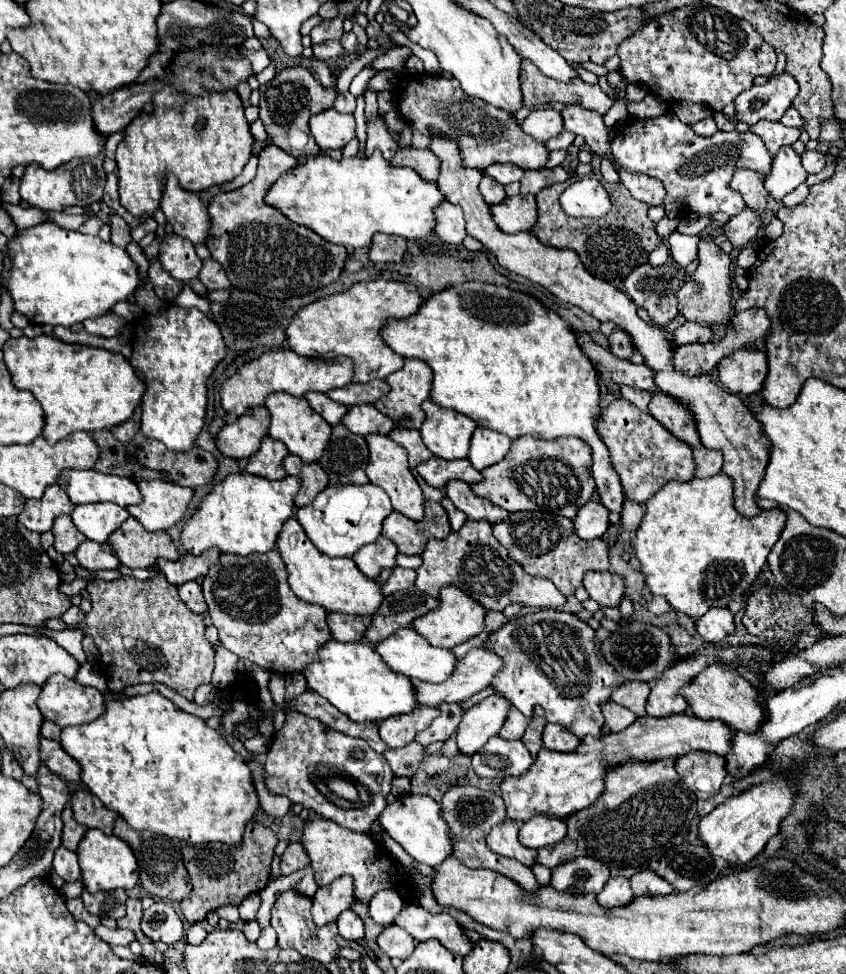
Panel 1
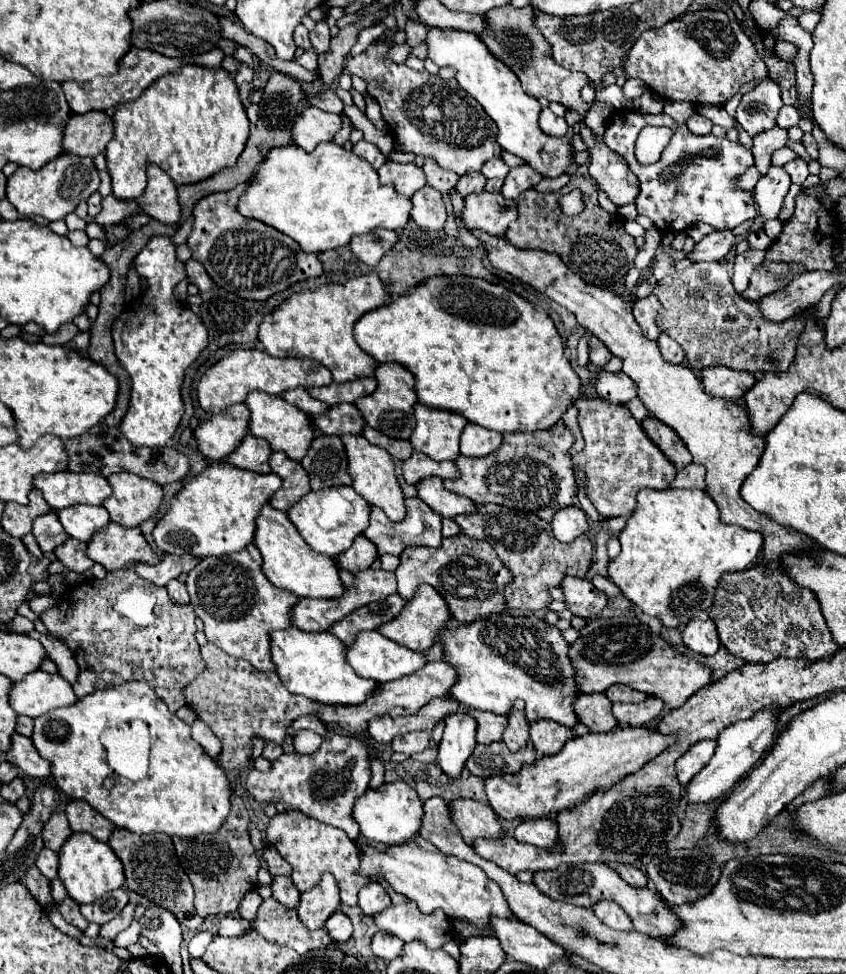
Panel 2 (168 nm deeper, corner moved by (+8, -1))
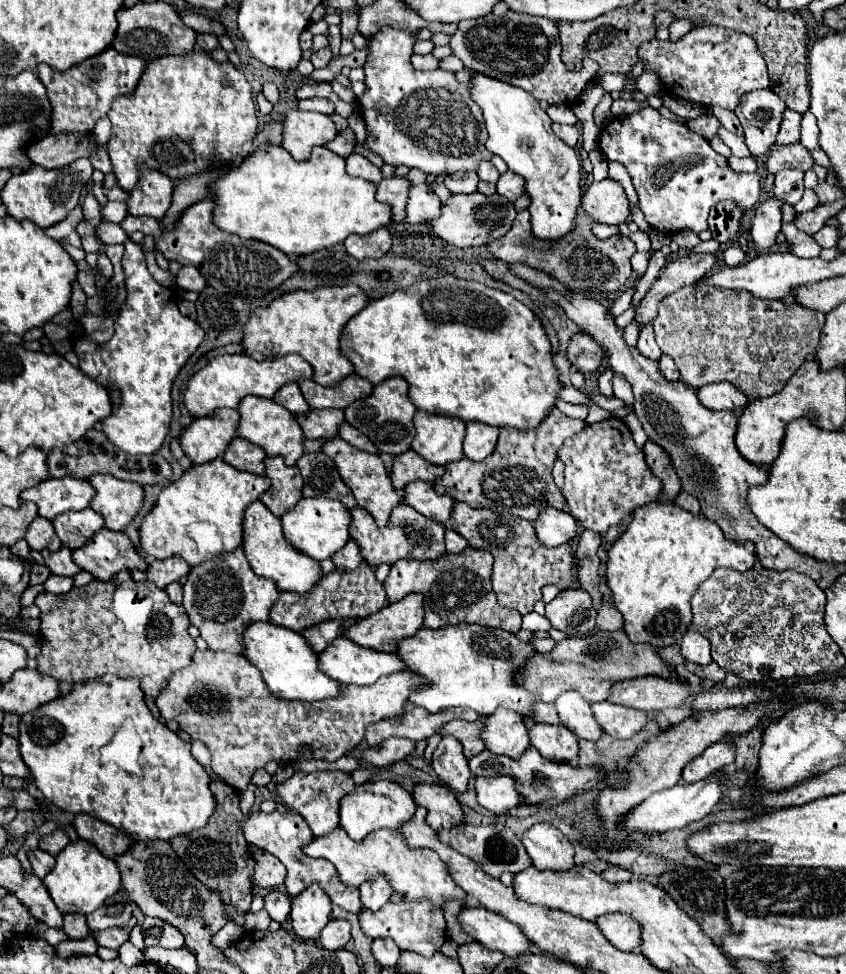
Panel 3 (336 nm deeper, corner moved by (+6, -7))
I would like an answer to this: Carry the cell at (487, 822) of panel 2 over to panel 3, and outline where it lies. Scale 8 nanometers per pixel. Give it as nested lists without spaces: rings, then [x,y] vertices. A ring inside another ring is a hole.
[[[416,785],[412,793],[414,801],[428,809],[428,825],[436,831],[454,829],[466,825],[464,811],[456,795],[444,785]]]

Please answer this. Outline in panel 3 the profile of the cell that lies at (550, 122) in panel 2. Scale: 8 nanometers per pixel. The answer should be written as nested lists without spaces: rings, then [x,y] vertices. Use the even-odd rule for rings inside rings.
[[[552,123],[552,131],[554,131],[564,143],[568,143],[570,147],[576,147],[580,133],[578,133],[578,129],[576,129],[574,125],[558,125],[558,123]]]

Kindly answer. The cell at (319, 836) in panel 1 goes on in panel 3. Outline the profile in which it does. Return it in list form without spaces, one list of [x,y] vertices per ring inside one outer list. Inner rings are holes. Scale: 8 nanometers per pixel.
[[[258,811],[258,813],[252,813],[246,819],[242,831],[244,831],[244,837],[246,837],[248,843],[256,845],[262,851],[272,853],[274,857],[278,857],[282,861],[282,865],[288,871],[284,885],[286,885],[286,891],[292,897],[300,895],[310,883],[316,881],[330,895],[330,899],[332,899],[334,905],[340,905],[340,907],[344,907],[346,911],[352,911],[352,913],[360,913],[362,911],[360,909],[362,907],[362,903],[360,903],[360,891],[356,887],[346,887],[340,881],[338,871],[336,871],[336,867],[332,867],[332,863],[328,863],[326,859],[312,859],[312,857],[308,857],[302,851],[302,847],[308,845],[310,839],[314,839],[314,835],[312,835],[312,831],[310,831],[310,827],[308,827],[308,823],[304,821],[302,815],[298,815],[294,811],[286,811],[286,813],[274,811],[274,813],[268,813],[268,815]]]

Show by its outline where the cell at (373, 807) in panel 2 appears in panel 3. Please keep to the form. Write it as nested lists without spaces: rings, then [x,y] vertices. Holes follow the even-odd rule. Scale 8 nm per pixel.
[[[382,779],[382,781],[368,781],[364,785],[356,785],[356,791],[346,795],[340,803],[340,825],[342,829],[354,839],[362,841],[368,833],[376,829],[400,829],[408,823],[416,813],[416,803],[412,795],[402,789],[398,783]]]

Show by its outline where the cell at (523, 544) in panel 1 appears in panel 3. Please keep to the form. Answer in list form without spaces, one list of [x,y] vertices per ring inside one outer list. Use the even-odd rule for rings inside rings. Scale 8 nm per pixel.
[[[456,503],[446,527],[460,533],[470,547],[484,549],[494,555],[492,587],[502,607],[516,609],[526,615],[534,611],[536,601],[542,599],[544,585],[556,585],[564,591],[574,583],[574,573],[578,567],[574,549],[570,545],[560,545],[554,549],[544,547],[538,541],[532,523],[520,517],[514,517],[510,513],[496,513],[492,509],[474,509],[466,503]]]

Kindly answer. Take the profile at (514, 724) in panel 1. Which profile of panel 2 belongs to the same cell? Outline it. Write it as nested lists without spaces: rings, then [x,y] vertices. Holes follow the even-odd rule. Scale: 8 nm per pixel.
[[[466,709],[466,715],[474,717],[474,721],[478,721],[478,733],[476,733],[476,741],[486,745],[492,741],[498,741],[506,729],[506,717],[504,715],[494,715],[494,713],[486,713],[486,711],[478,711],[478,709]]]

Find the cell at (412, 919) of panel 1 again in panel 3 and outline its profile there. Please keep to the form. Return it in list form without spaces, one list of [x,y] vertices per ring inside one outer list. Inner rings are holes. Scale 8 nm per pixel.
[[[388,901],[376,913],[362,909],[360,911],[360,925],[362,925],[362,931],[368,937],[372,937],[372,939],[390,937],[390,939],[394,939],[398,943],[400,949],[416,951],[416,953],[420,953],[424,957],[432,957],[446,943],[444,911],[440,911],[438,907],[432,907],[428,901],[424,901],[424,903],[412,903],[412,901],[392,903],[392,901]]]

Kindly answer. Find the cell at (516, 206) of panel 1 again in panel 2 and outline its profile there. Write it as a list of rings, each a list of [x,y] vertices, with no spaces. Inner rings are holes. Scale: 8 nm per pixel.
[[[482,191],[482,193],[472,193],[472,195],[466,195],[464,197],[464,209],[460,213],[460,219],[464,223],[464,227],[468,231],[484,231],[488,235],[504,235],[508,225],[518,217],[518,209],[516,209],[516,203],[510,201],[510,199],[504,199],[500,193],[488,193],[488,191]]]

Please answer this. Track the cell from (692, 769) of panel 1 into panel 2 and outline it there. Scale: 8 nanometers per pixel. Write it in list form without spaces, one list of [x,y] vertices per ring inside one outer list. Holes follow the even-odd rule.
[[[706,739],[706,741],[698,741],[694,743],[678,761],[676,761],[676,771],[678,771],[678,781],[680,785],[686,785],[696,773],[700,773],[700,769],[710,761],[710,757],[714,755],[716,749],[716,741],[714,739]]]

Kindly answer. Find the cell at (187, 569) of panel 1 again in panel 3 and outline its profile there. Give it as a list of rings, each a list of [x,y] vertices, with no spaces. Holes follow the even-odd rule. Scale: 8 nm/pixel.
[[[172,557],[172,559],[164,559],[164,561],[154,561],[154,563],[150,563],[148,571],[142,573],[142,579],[140,579],[140,581],[148,579],[148,581],[152,581],[156,587],[166,589],[170,583],[174,583],[174,581],[178,581],[180,577],[188,575],[190,569],[192,569],[192,567],[190,567],[182,557]]]

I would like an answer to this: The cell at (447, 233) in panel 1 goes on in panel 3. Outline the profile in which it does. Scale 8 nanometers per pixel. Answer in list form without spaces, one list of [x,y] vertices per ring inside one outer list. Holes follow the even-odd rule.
[[[426,183],[412,185],[410,199],[408,199],[408,211],[406,211],[408,223],[416,225],[416,223],[428,223],[432,219],[438,219],[440,209],[442,209],[442,203],[430,185]]]

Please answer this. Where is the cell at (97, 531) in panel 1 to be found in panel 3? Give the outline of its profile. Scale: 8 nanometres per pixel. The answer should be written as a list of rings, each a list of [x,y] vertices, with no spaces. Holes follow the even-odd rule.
[[[82,509],[82,511],[76,511],[76,513],[72,513],[72,511],[62,513],[54,519],[56,535],[70,549],[82,547],[102,527],[104,527],[104,519],[94,509]]]

